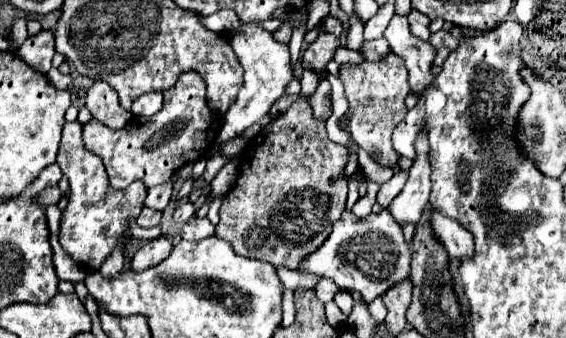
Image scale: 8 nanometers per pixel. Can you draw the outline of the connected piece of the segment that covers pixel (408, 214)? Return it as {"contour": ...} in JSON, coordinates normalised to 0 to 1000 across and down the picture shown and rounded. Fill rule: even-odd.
{"contour":[[[754,393],[733,417],[733,476],[723,500],[723,530],[712,565],[687,607],[691,636],[708,660],[737,660],[744,648],[747,618],[754,612],[754,583],[761,571],[761,470],[754,464]]]}

